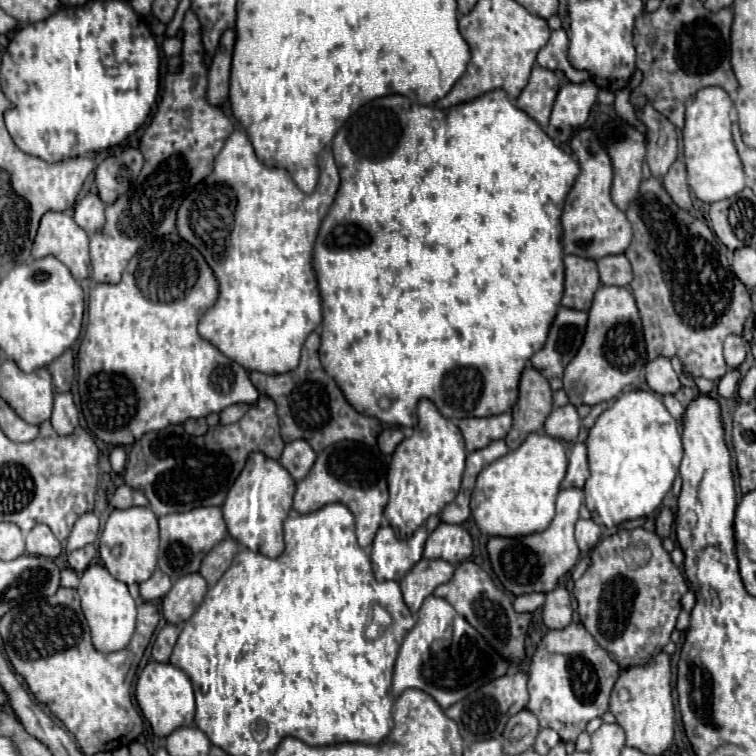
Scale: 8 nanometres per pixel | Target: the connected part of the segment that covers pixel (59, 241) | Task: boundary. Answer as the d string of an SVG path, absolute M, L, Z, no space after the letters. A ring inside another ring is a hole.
M46 212L46 216L42 216L32 256L58 258L76 280L86 280L90 276L88 236L74 224L74 218L68 212Z

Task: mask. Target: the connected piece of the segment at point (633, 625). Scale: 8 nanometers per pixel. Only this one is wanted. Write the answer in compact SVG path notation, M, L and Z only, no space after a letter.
M644 528L620 530L614 536L602 538L590 552L590 558L592 564L574 584L580 622L622 668L646 664L650 658L662 652L662 648L670 640L670 632L676 626L676 618L680 614L680 598L688 590L682 572L672 564L670 554L662 548L662 540L654 532L648 532Z

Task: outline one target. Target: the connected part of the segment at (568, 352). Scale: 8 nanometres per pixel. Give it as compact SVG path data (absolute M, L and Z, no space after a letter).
M560 306L550 326L546 344L530 358L530 364L550 382L552 390L562 388L562 372L582 344L586 316L586 312Z

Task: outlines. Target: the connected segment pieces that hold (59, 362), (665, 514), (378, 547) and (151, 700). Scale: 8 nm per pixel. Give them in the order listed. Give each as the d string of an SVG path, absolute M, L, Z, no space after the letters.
M66 350L60 358L48 364L48 370L52 374L54 392L68 392L74 380L74 354L72 350Z
M662 508L660 514L656 516L656 522L654 522L654 528L656 528L656 534L660 538L668 538L670 532L672 532L672 524L674 524L674 514L670 508Z
M388 524L380 526L372 544L372 570L376 580L402 580L402 576L422 558L426 536L426 528L422 526L408 540L398 540Z
M150 660L136 682L136 702L158 738L166 738L176 728L194 724L194 690L190 678L172 664Z

